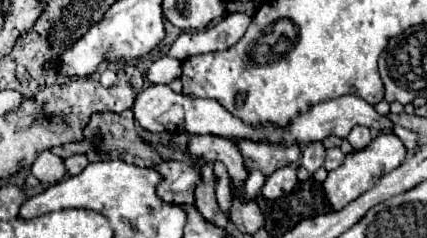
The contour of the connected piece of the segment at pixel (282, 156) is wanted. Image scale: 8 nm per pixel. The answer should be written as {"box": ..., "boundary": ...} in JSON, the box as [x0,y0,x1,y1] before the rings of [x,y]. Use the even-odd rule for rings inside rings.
{"box":[237,141,299,175],"boundary":[[[239,141],[237,145],[245,157],[247,169],[261,169],[265,175],[271,175],[273,171],[287,167],[289,163],[295,163],[299,159],[299,147],[281,147],[251,141]]]}

